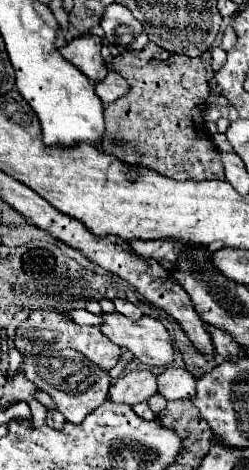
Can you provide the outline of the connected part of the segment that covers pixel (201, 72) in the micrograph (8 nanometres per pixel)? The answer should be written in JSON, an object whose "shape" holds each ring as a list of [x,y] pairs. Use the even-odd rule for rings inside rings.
{"shape":[[[148,43],[140,51],[124,51],[116,57],[112,57],[112,67],[116,73],[120,73],[128,85],[130,91],[116,99],[114,103],[106,105],[104,117],[106,117],[106,139],[102,149],[130,165],[144,165],[148,169],[154,169],[162,175],[168,175],[178,181],[186,179],[224,179],[224,167],[220,153],[212,141],[212,137],[206,131],[204,111],[206,111],[206,97],[210,97],[210,83],[206,73],[206,63],[200,57],[188,57],[178,53],[168,53],[160,49],[154,43]],[[120,135],[122,141],[114,141],[114,137]]]}

